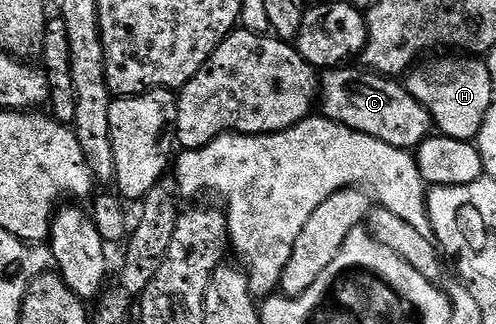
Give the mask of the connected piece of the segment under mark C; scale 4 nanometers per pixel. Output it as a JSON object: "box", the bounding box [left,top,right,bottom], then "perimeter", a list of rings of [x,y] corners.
{"box":[320,68,432,151],"perimeter":[[[330,68],[320,78],[320,114],[336,124],[352,128],[364,136],[384,140],[392,148],[413,151],[432,133],[430,114],[401,81],[386,78],[365,68]]]}

